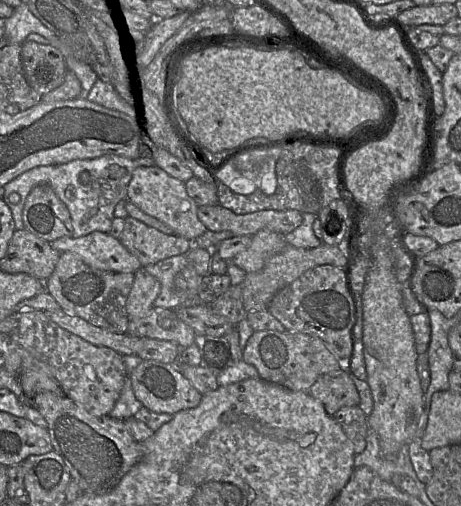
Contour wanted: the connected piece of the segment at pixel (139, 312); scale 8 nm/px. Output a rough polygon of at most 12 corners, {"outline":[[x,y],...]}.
{"outline":[[140,268],[126,302],[129,320],[153,309],[160,282]]}

